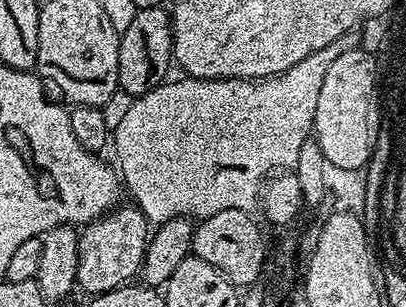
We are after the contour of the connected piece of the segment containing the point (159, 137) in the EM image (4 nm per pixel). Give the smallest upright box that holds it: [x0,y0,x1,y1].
[114,32,358,226]

